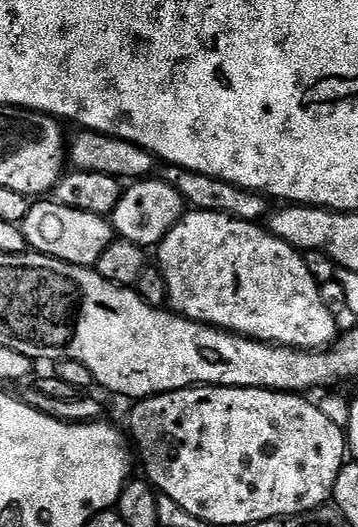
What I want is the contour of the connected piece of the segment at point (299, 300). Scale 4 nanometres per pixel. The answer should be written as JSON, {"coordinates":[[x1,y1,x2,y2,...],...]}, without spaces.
{"coordinates":[[191,209,183,214,182,219,172,228,172,232,168,232,166,239,158,243,156,253,158,253,159,262,157,265,166,281,169,309,173,313,181,314,183,318,203,322,205,326,217,326,219,330,229,330,230,333,241,334,244,338,254,338,257,342,272,342,276,346,294,346,297,350,325,350,327,346,333,346,339,337,339,319,332,312,328,312,328,308,324,308,321,285,314,279,312,272,308,272,308,264,303,251,284,244,284,240,270,233,265,225,258,222,245,222,227,214]]}

